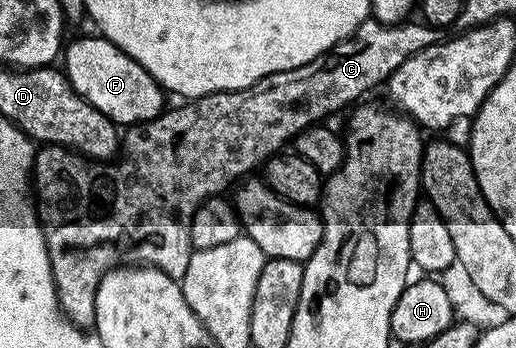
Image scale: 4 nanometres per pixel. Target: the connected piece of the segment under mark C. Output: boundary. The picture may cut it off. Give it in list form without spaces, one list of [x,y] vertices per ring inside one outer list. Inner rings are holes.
[[[368,17],[361,25],[357,25],[357,29],[352,35],[345,37],[337,45],[333,45],[321,57],[317,57],[297,69],[282,71],[281,73],[269,73],[265,77],[261,77],[261,81],[257,81],[245,89],[218,91],[212,95],[202,95],[199,99],[184,102],[182,104],[184,107],[175,107],[172,111],[171,108],[164,110],[158,119],[151,119],[147,123],[136,123],[128,126],[121,139],[121,150],[118,152],[117,161],[92,161],[87,156],[81,155],[78,151],[69,147],[40,146],[35,153],[35,165],[33,168],[33,202],[37,208],[39,222],[43,225],[43,236],[45,237],[45,245],[47,246],[49,261],[51,262],[55,292],[59,298],[59,307],[63,310],[63,314],[79,327],[84,329],[90,328],[95,322],[95,290],[97,285],[101,281],[101,277],[115,267],[124,265],[156,267],[158,271],[163,271],[171,279],[176,281],[182,280],[185,269],[189,269],[189,257],[193,250],[191,245],[193,213],[197,213],[200,205],[206,199],[222,196],[226,192],[223,190],[231,182],[234,184],[236,181],[250,176],[254,172],[251,171],[254,167],[262,168],[272,155],[284,150],[283,143],[290,144],[295,136],[300,135],[306,127],[322,124],[326,120],[323,119],[326,115],[331,115],[334,111],[341,110],[342,107],[348,106],[347,108],[350,108],[352,105],[358,104],[362,100],[359,98],[362,95],[369,94],[378,83],[379,86],[386,84],[387,78],[398,67],[405,65],[405,61],[409,61],[409,57],[413,57],[413,53],[421,53],[421,49],[429,49],[429,45],[439,42],[441,35],[436,28],[429,27],[422,21],[411,22],[404,21],[390,24],[383,23],[380,19],[374,17]]]

